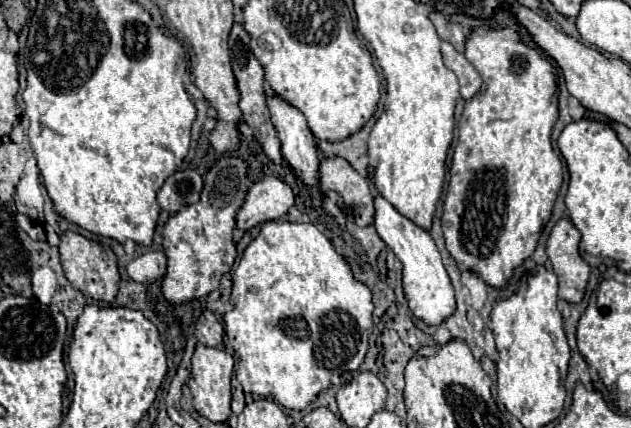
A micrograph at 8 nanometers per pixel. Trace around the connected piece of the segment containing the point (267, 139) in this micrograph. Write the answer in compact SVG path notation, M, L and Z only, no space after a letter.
M234 24L232 32L230 32L230 52L232 52L232 70L238 82L238 90L240 90L240 110L244 114L244 122L254 130L254 138L260 142L260 146L264 148L266 156L274 162L274 164L284 164L284 158L280 154L280 140L276 136L276 130L270 122L270 112L266 106L266 88L264 88L264 70L262 64L256 60L256 56L250 50L250 36L246 34L246 30L242 28L242 24Z

